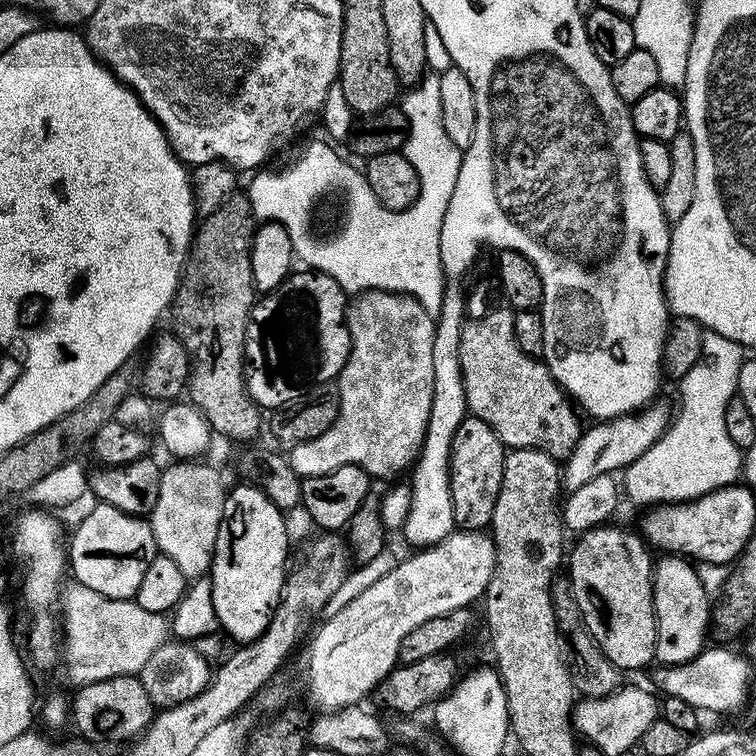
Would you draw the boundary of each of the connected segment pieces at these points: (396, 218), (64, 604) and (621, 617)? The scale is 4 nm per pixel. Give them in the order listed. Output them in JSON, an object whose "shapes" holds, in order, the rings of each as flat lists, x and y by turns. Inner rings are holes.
{"shapes":[[[425,75,419,84,403,93,398,105,408,119,408,136,402,151,420,179,418,198,406,210,386,210,386,206,374,198,374,190,364,181,363,171,347,164,331,148,331,143,323,144,320,140,306,145,304,153,293,164,277,172,257,171,253,175,257,176,248,184,246,195,257,221,280,224,288,231,293,253,299,263,300,260,304,263,301,265,330,274,348,294,404,292,413,296,435,318,442,310,446,287,440,257,442,218,446,218,450,194,454,194,454,182,458,182,462,149,454,146,442,126,439,75],[331,192,340,192,344,199,344,221,337,232,315,236,312,211,316,203]],[[75,582,63,589,58,608,62,613,62,660,68,663,72,686,115,676,136,676,150,654,170,636,170,620,165,613,142,610,135,599,108,600,98,590]],[[599,526,579,533,577,540,580,541,573,548,571,545,566,556,566,576,572,585,578,610,602,654,606,654,606,658,610,658,610,662,614,662,618,669,644,668,656,659,656,615,652,593,654,552,639,531,612,527]]]}

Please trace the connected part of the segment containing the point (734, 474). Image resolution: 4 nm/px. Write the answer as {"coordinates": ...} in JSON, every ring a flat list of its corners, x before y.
{"coordinates":[[705,331,702,352,698,362,686,370,686,374,679,380,680,413,671,417,671,423,660,440,642,454,630,467,622,472,622,492,636,504,643,506,659,506,662,504,682,504,690,500,697,500,700,496,710,494,719,488,725,488,737,483,742,476,742,450,730,442,726,435,726,406,736,395,736,379,742,363,742,349,740,345,717,332]]}

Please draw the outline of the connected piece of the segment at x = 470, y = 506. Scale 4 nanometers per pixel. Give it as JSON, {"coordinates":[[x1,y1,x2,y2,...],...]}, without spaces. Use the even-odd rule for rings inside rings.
{"coordinates":[[474,415,465,416,454,430,452,449,448,459,448,481,452,499,452,522,457,529,478,532,487,529,492,523,494,502,498,502,498,490,502,490,502,470,504,469,503,442]]}

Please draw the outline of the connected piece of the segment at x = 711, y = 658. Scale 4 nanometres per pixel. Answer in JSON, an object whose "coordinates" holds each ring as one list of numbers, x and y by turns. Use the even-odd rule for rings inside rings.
{"coordinates":[[724,648,705,650,688,664,677,668,664,668,661,671,660,684,667,695,686,698,690,706,698,710,709,708,712,712,736,712,748,696,749,661,743,655,735,656]]}

